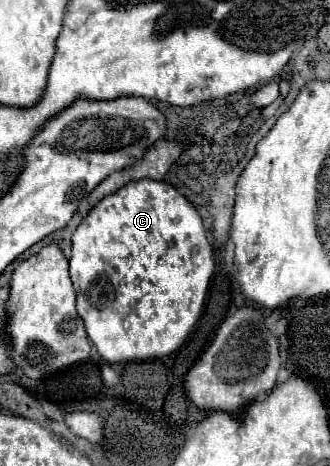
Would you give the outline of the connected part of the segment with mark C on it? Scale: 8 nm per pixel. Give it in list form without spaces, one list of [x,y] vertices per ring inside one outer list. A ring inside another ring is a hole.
[[[141,179],[103,197],[81,221],[73,233],[69,271],[77,291],[77,311],[99,355],[107,363],[143,361],[165,357],[185,343],[201,317],[215,257],[197,209],[175,187]]]

